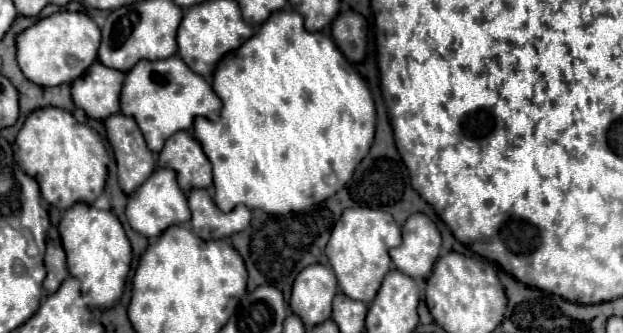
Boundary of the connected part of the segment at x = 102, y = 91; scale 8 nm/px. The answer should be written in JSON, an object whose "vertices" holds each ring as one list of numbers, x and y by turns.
{"vertices":[[92,63,90,69,72,83,74,105,84,109,92,119,106,119,120,113,120,89,124,73,102,63]]}

